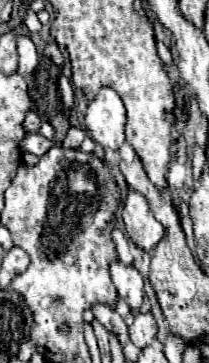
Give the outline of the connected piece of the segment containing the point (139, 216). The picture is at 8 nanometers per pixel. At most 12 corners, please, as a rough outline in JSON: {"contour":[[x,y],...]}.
{"contour":[[132,188],[122,220],[130,240],[146,252],[164,234],[148,200]]}

